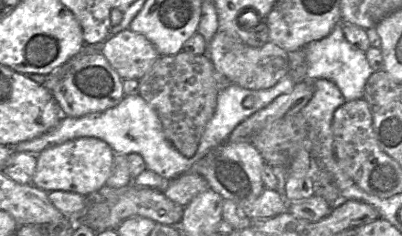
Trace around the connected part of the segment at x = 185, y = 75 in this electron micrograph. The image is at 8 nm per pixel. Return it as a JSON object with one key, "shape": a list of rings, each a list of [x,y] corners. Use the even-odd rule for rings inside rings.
{"shape":[[[183,50],[175,55],[160,56],[138,82],[139,94],[157,112],[166,138],[185,157],[195,154],[204,128],[215,112],[218,94],[231,83],[216,70],[206,54],[195,55]]]}

